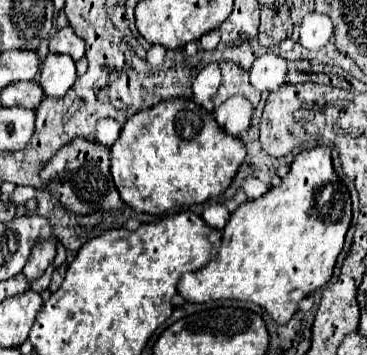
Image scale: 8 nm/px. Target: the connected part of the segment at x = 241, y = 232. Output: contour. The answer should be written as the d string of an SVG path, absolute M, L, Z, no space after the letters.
M317 146L295 156L289 176L277 188L271 188L257 200L247 200L229 218L223 230L223 242L217 258L201 270L183 274L179 280L179 294L187 302L215 302L215 300L247 300L269 312L277 324L287 324L297 312L299 300L327 284L333 276L337 256L343 250L345 234L351 224L351 196L347 186L339 180L331 162L331 148Z

